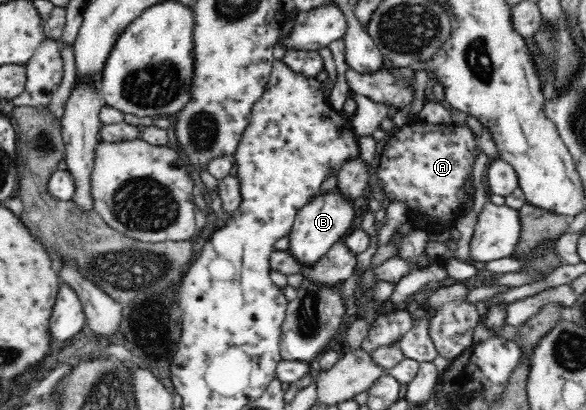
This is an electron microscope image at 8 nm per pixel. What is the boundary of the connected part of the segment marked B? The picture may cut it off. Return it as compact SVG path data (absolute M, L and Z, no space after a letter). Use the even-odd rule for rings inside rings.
M335 190L325 195L315 195L295 217L288 234L287 253L301 265L301 269L309 270L315 266L332 249L332 246L350 231L351 222L355 218L355 210L351 201L345 201L343 195Z

